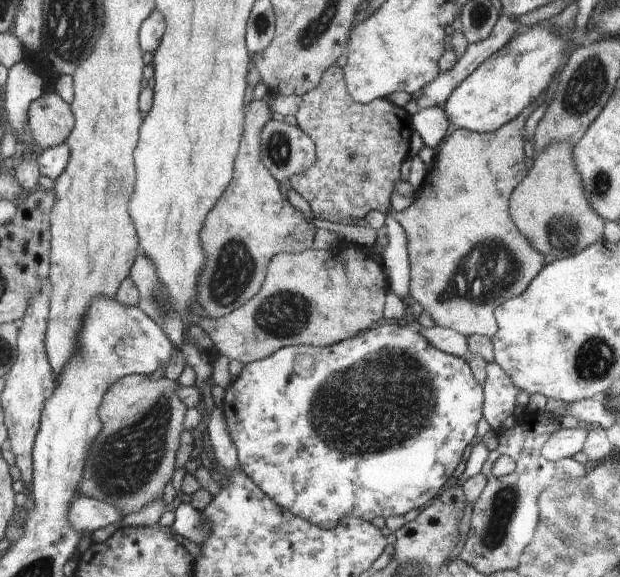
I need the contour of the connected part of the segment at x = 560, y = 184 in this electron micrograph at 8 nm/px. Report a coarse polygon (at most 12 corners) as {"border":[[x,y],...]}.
{"border":[[573,144],[533,157],[509,213],[557,260],[603,240]]}

